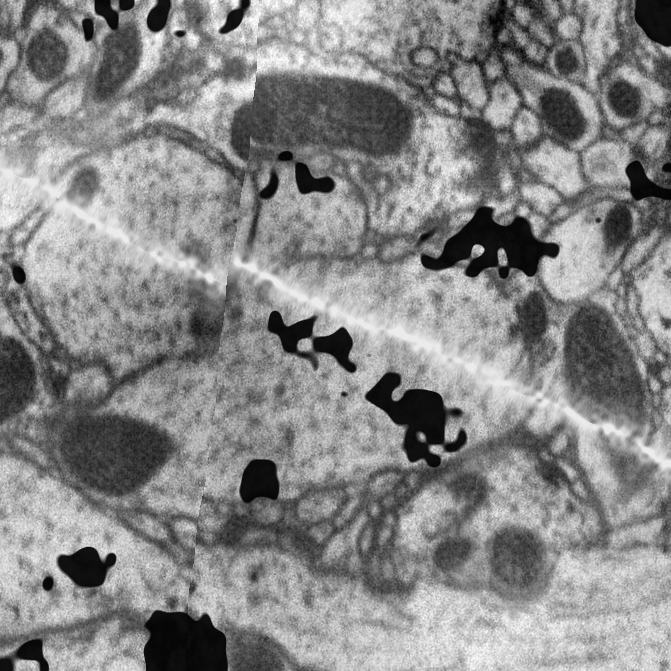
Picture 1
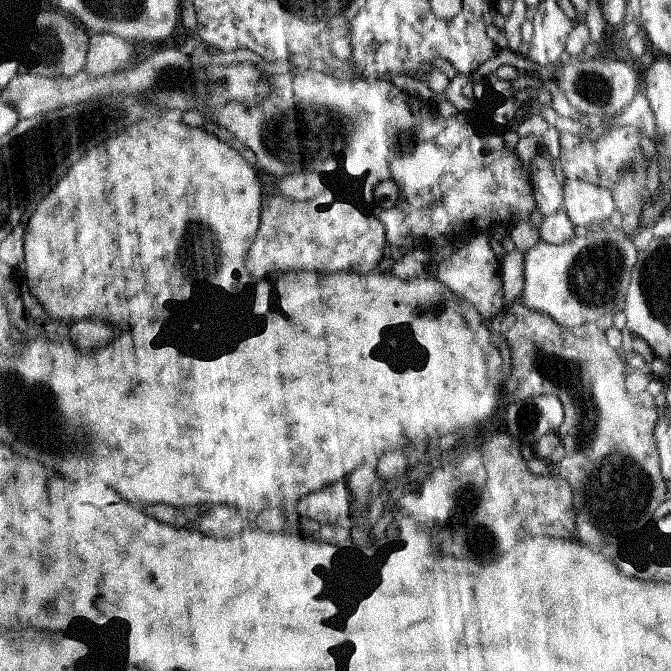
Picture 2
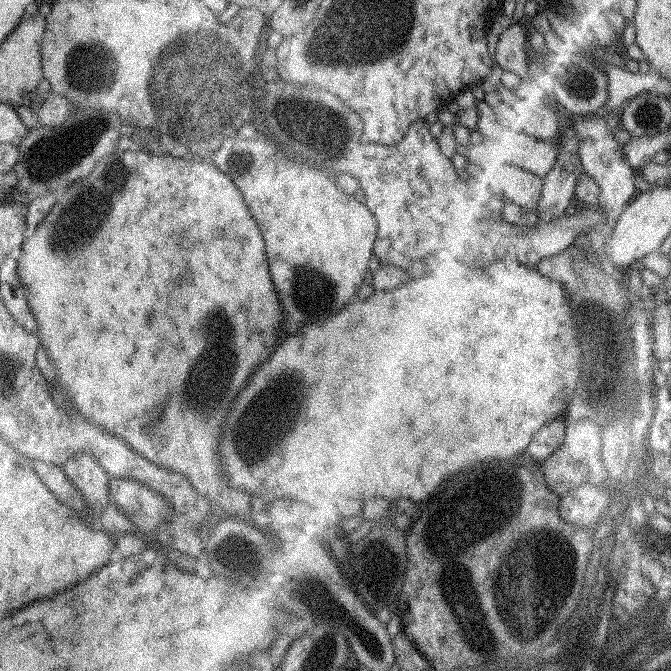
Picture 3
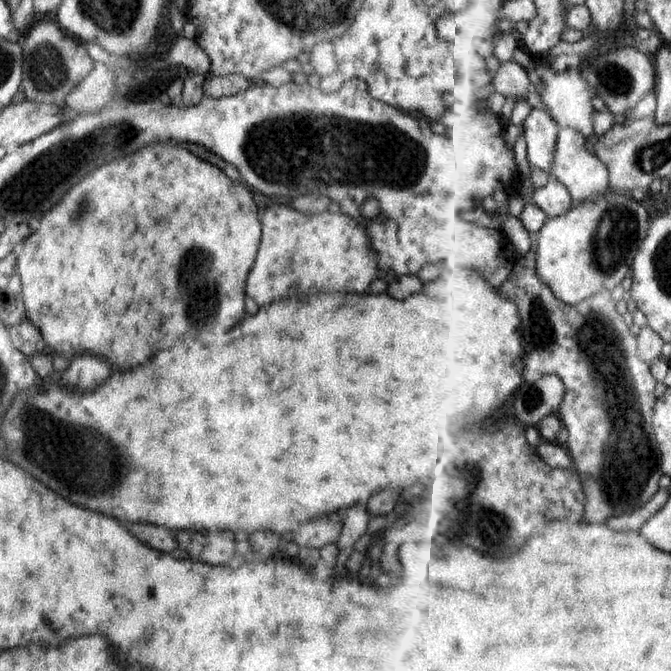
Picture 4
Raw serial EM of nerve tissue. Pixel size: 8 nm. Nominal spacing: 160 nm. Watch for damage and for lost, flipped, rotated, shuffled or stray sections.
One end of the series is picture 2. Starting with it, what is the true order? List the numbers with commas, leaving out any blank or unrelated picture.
2, 4, 1, 3

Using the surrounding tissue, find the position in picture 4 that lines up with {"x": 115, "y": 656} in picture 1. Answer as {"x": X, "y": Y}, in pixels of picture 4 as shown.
{"x": 108, "y": 663}

